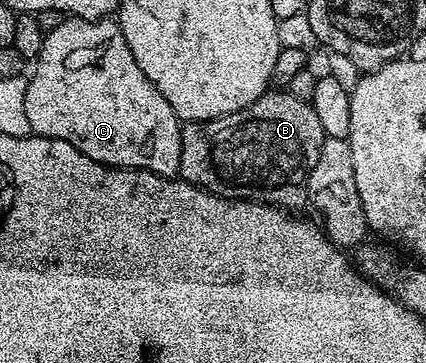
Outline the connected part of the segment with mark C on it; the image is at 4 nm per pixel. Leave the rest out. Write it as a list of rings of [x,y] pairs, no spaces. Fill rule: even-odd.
[[[65,17],[54,32],[45,34],[42,52],[34,60],[36,71],[28,78],[26,88],[26,120],[30,120],[32,134],[42,138],[57,138],[66,140],[66,144],[74,144],[78,152],[90,156],[90,160],[98,160],[103,166],[115,166],[126,170],[149,170],[160,174],[163,178],[175,179],[180,172],[180,157],[182,156],[182,136],[180,135],[182,123],[180,117],[166,104],[166,96],[146,80],[146,72],[138,68],[138,60],[134,60],[134,52],[130,52],[130,44],[126,44],[126,36],[122,36],[119,21],[116,20],[93,20],[90,18]]]

